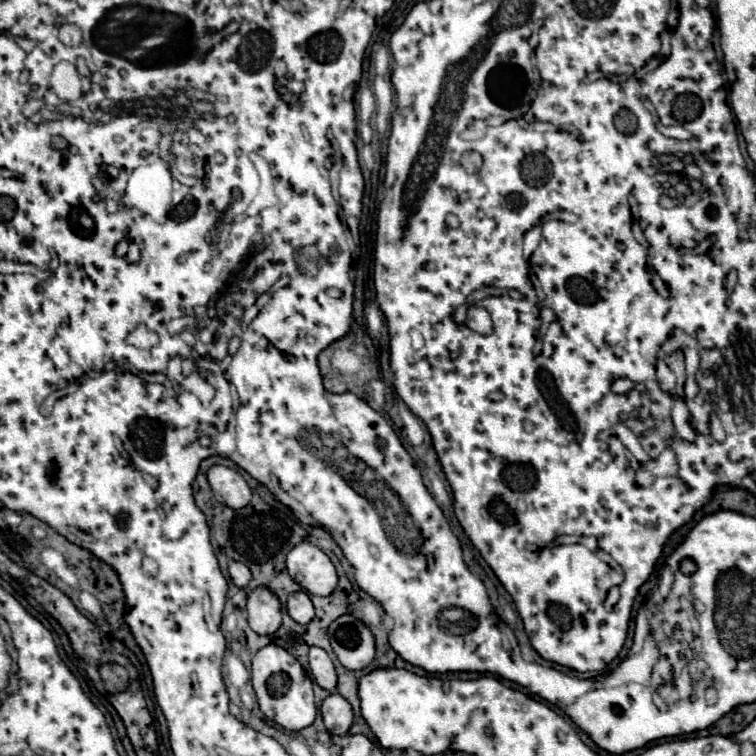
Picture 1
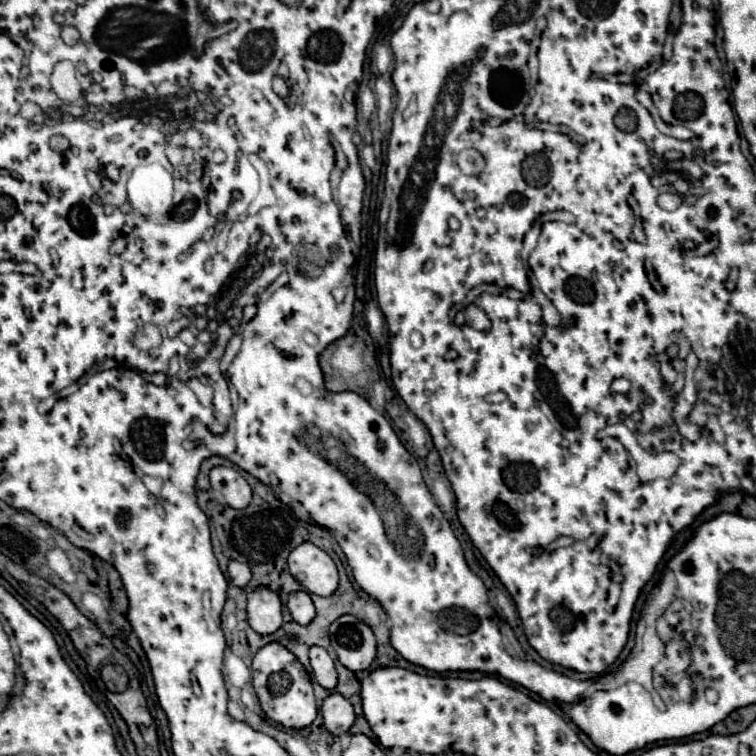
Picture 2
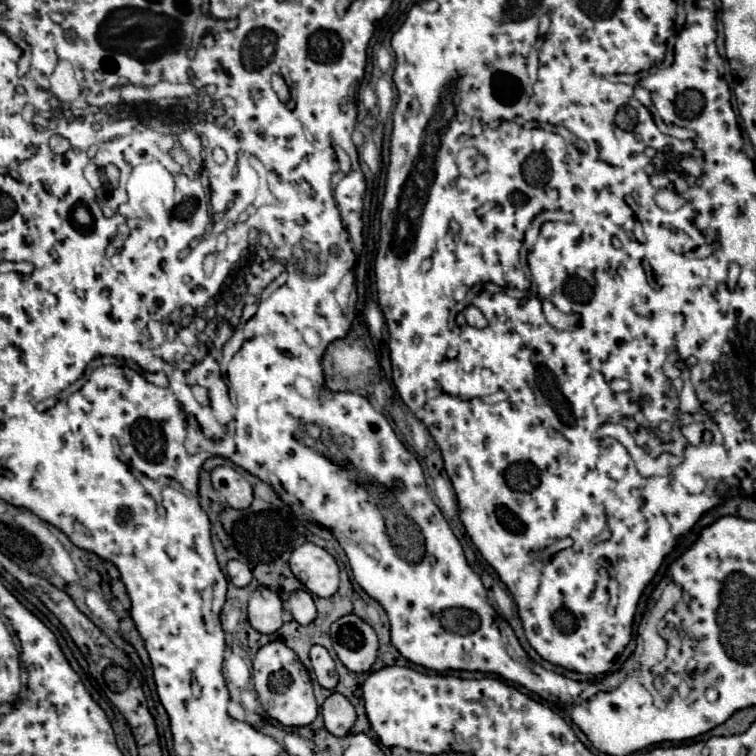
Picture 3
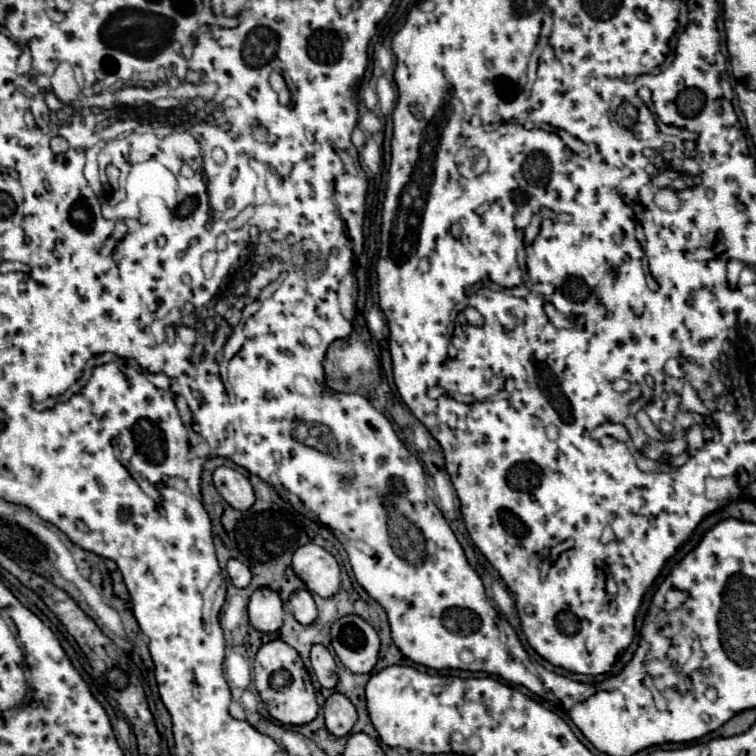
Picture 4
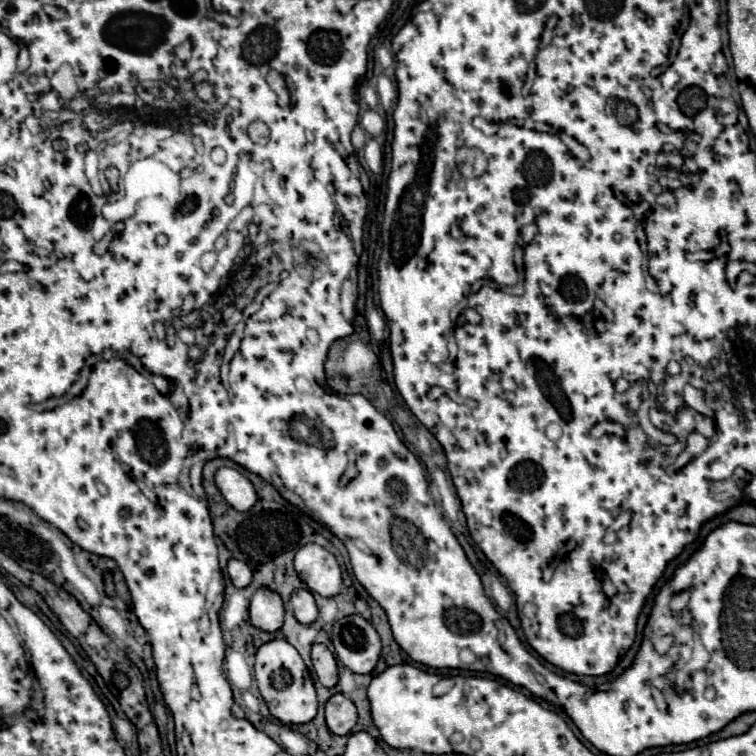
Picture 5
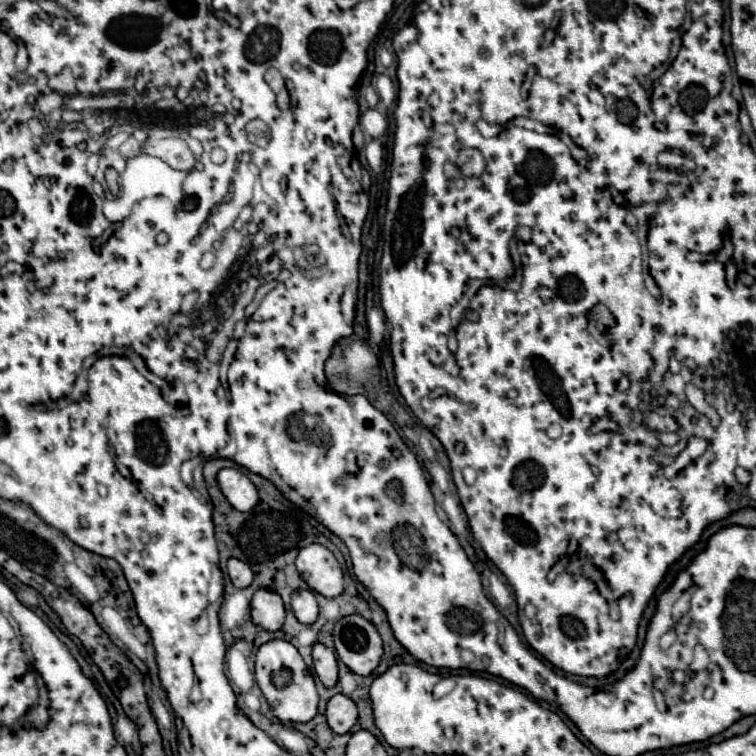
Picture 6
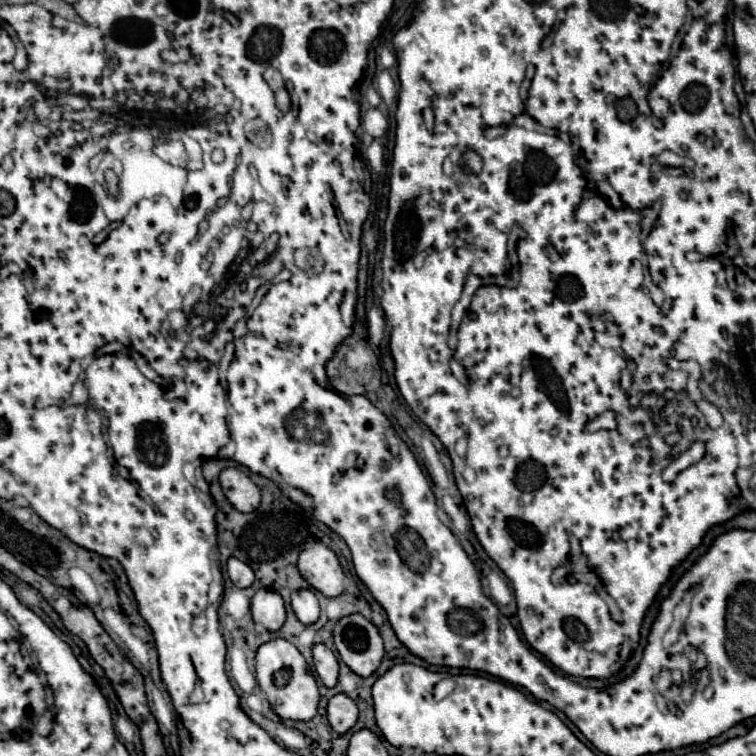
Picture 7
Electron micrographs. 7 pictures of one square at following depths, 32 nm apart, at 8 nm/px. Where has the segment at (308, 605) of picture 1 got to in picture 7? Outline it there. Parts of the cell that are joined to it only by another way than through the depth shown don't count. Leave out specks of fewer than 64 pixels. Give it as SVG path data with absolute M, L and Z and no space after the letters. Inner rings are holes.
M312 590L292 592L292 610L296 612L296 616L302 624L314 624L320 614L316 594Z

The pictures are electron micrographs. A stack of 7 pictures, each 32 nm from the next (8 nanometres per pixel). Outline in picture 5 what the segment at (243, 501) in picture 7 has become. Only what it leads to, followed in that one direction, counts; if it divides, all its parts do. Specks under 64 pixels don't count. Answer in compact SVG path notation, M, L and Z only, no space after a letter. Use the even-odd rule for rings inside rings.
M220 468L216 472L216 486L226 502L240 512L250 510L258 500L252 482L234 468Z

